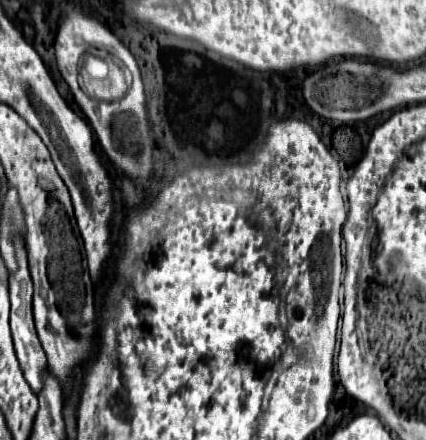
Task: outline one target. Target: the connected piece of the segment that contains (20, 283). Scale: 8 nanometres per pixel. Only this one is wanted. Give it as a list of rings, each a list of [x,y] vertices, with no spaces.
[[[19,251],[19,271],[15,271],[15,275],[11,275],[9,279],[9,293],[11,293],[11,333],[13,333],[13,343],[15,343],[15,353],[17,359],[21,363],[23,375],[27,379],[27,383],[31,385],[31,389],[35,393],[41,391],[43,383],[41,383],[41,373],[47,365],[47,357],[45,351],[39,343],[35,325],[33,325],[33,311],[31,311],[31,295],[33,295],[33,283],[29,277],[29,269],[27,269],[27,251]]]

